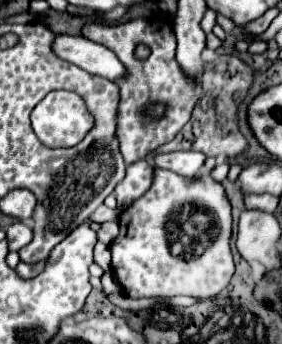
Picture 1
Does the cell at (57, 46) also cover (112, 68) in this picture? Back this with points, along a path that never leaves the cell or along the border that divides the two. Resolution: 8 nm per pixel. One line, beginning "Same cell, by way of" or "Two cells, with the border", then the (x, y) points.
Same cell, by way of (80, 46)

